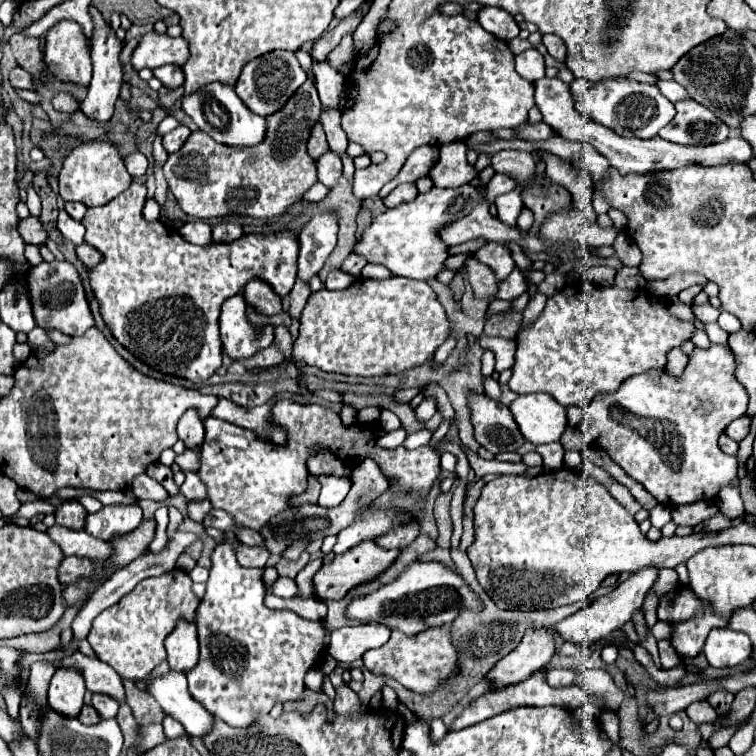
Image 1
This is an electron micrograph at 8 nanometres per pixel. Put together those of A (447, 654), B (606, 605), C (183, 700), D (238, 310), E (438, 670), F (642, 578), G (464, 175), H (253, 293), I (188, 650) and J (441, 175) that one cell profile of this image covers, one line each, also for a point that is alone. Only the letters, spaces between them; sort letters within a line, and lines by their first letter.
A E
B F
C
D
G J
H
I

